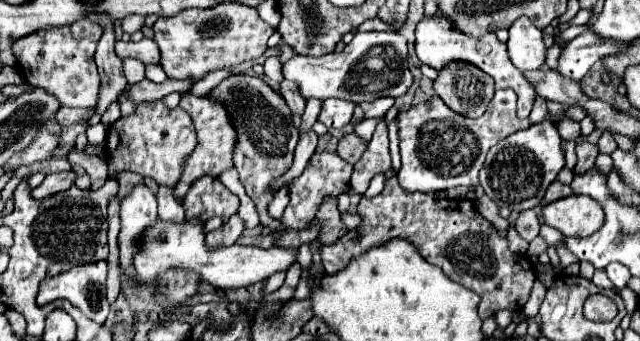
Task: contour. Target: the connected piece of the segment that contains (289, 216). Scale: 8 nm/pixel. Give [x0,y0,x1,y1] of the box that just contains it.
[284,153,352,231]

